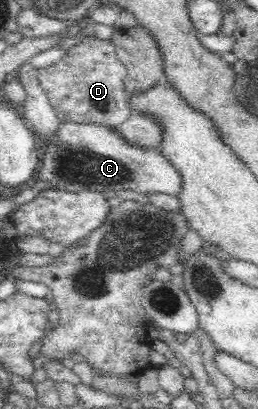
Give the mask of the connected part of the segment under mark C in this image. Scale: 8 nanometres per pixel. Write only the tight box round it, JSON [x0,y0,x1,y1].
[39,122,185,197]

